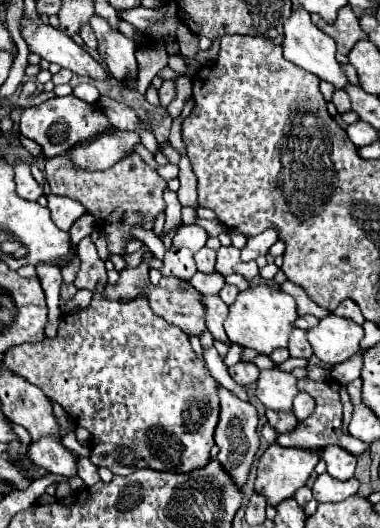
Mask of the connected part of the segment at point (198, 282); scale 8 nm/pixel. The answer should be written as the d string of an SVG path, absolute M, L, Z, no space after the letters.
M196 272L190 282L192 282L192 286L194 286L198 292L202 292L202 294L206 294L206 296L218 296L220 290L222 290L224 284L226 284L226 280L224 280L224 276L222 276L220 272L212 272L212 274Z

